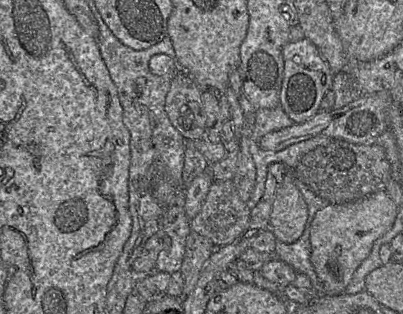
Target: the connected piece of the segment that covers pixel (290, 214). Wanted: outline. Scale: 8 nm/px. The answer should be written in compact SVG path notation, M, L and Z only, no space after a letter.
M289 170L273 202L270 230L277 240L292 244L302 236L307 218L308 206L295 185L294 171Z

